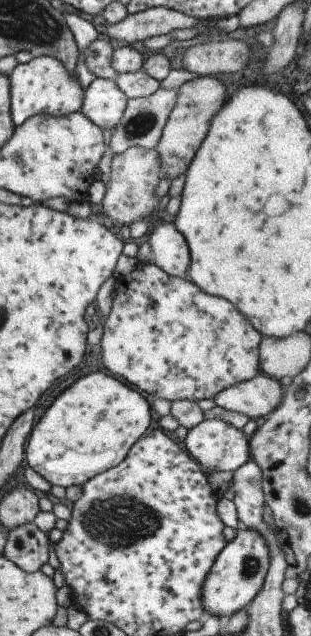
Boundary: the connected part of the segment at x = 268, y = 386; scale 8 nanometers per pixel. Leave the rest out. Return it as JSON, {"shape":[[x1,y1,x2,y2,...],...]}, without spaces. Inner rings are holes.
{"shape":[[258,373,253,379,223,389,212,397,215,406,245,415,249,419,265,417,282,400,285,387,278,380]]}

